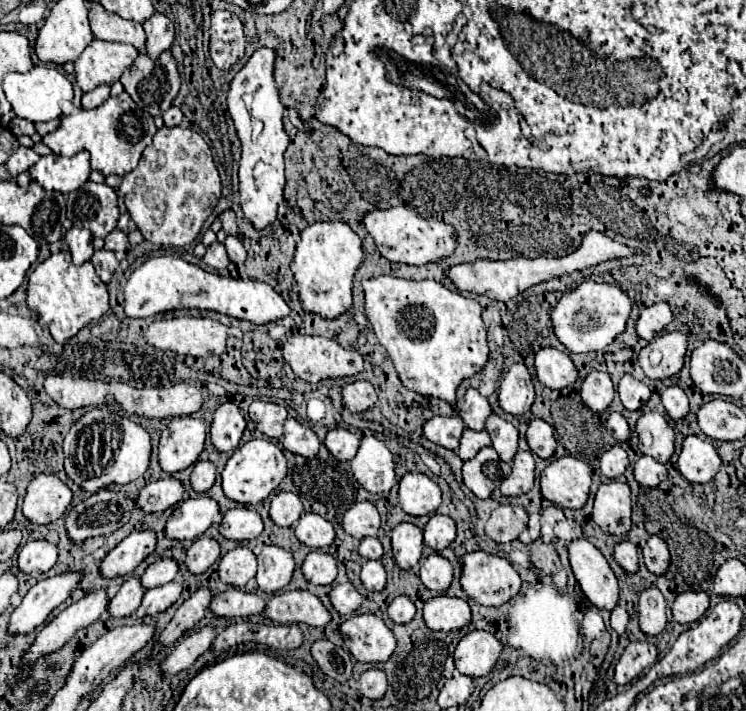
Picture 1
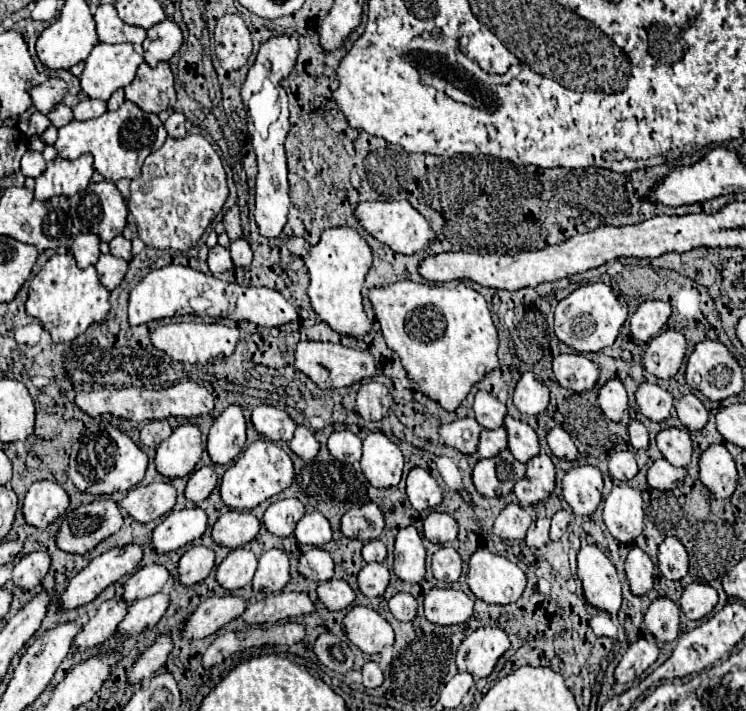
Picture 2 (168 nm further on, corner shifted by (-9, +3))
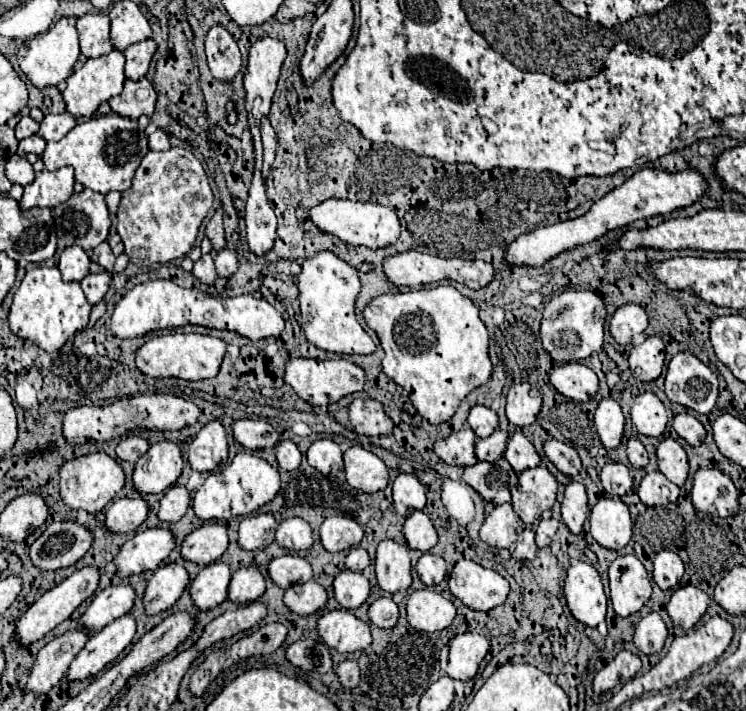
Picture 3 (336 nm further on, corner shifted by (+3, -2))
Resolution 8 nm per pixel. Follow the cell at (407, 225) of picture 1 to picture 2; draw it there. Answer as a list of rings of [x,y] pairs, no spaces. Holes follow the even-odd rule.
[[[368,201],[356,207],[356,217],[360,225],[378,241],[388,245],[394,253],[412,255],[428,249],[436,243],[436,233],[430,223],[420,215],[408,201]]]

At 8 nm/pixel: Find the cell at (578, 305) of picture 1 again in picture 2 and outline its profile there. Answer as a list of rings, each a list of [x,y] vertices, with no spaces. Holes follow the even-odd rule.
[[[590,283],[578,287],[558,303],[554,313],[554,327],[556,327],[554,333],[562,343],[566,343],[578,353],[600,351],[604,347],[610,347],[616,341],[626,319],[628,319],[628,307],[612,291],[612,287],[606,283]]]

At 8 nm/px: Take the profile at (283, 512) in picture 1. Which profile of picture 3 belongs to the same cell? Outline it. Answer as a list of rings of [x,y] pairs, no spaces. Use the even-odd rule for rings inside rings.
[[[250,514],[240,522],[238,544],[244,550],[264,550],[274,542],[278,522],[270,514]]]

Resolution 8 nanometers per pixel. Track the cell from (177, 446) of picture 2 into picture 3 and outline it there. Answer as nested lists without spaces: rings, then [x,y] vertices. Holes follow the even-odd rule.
[[[162,440],[148,448],[134,466],[132,482],[134,488],[144,494],[160,494],[166,488],[174,486],[182,474],[182,452],[178,444]]]

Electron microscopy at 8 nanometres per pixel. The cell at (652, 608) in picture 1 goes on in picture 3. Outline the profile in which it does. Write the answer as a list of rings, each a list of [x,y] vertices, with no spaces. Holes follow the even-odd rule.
[[[658,612],[646,614],[638,624],[634,632],[634,644],[640,652],[646,656],[658,654],[664,648],[664,642],[668,638],[668,628]]]

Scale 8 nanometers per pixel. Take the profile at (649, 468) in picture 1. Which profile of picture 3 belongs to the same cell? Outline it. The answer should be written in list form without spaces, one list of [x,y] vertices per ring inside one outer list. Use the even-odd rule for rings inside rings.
[[[652,472],[642,478],[638,496],[646,506],[664,506],[678,500],[680,488],[672,484],[662,472]]]

